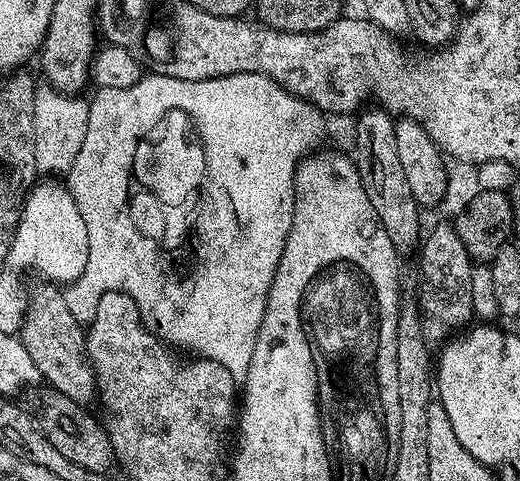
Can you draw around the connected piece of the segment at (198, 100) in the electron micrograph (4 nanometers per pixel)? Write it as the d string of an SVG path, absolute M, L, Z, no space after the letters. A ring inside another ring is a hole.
M146 73L130 87L125 87L124 89L99 87L93 93L95 94L94 100L89 100L88 103L90 108L88 113L88 133L84 133L84 141L80 145L80 153L76 153L76 161L72 161L69 171L64 176L66 188L72 193L72 197L76 201L76 209L80 209L80 217L84 217L84 225L88 229L88 265L84 265L84 269L78 279L75 279L73 283L65 284L64 287L68 310L72 313L72 317L76 317L78 323L86 325L94 318L96 305L100 305L100 297L104 292L123 291L128 293L136 301L143 323L151 328L163 343L171 348L181 349L186 353L194 352L201 358L216 361L220 365L224 365L224 369L228 369L228 373L232 373L235 384L241 385L245 383L248 365L252 363L252 349L256 345L256 333L260 329L260 321L264 317L264 305L268 297L268 289L272 285L272 277L276 273L276 265L280 261L280 253L284 249L284 241L288 241L288 229L292 229L294 170L305 156L311 154L321 144L318 142L326 135L327 116L319 111L318 108L313 107L308 101L288 93L279 83L264 77L260 73L232 73L231 75L212 77L204 81L180 81L176 77ZM169 107L184 107L187 111L190 111L190 115L194 115L194 119L198 119L198 127L201 127L202 139L206 139L206 159L210 159L210 195L202 198L203 207L196 227L196 233L198 230L198 235L202 238L199 240L204 258L202 258L202 265L197 270L196 277L192 281L186 281L184 285L180 285L176 281L161 275L158 255L154 255L154 251L150 248L150 243L146 243L136 234L134 227L130 224L130 219L126 219L126 215L122 215L122 195L114 195L114 183L122 183L122 175L126 175L126 171L122 171L122 167L126 167L126 159L130 159L130 151L134 151L134 136L138 136L140 129L144 129L150 121L158 119L159 115L162 115L162 111L166 111L166 108Z

